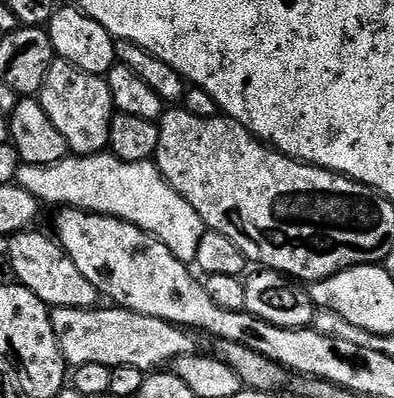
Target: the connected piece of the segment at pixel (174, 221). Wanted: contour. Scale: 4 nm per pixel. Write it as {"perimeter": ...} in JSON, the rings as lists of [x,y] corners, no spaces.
{"perimeter":[[[111,152],[83,154],[59,160],[50,166],[21,162],[17,167],[16,185],[31,196],[38,204],[45,202],[52,208],[85,210],[88,214],[106,214],[132,226],[139,227],[151,237],[157,238],[179,261],[195,263],[195,252],[199,252],[199,240],[203,240],[207,229],[199,212],[167,184],[159,172],[156,161],[124,162]]]}

